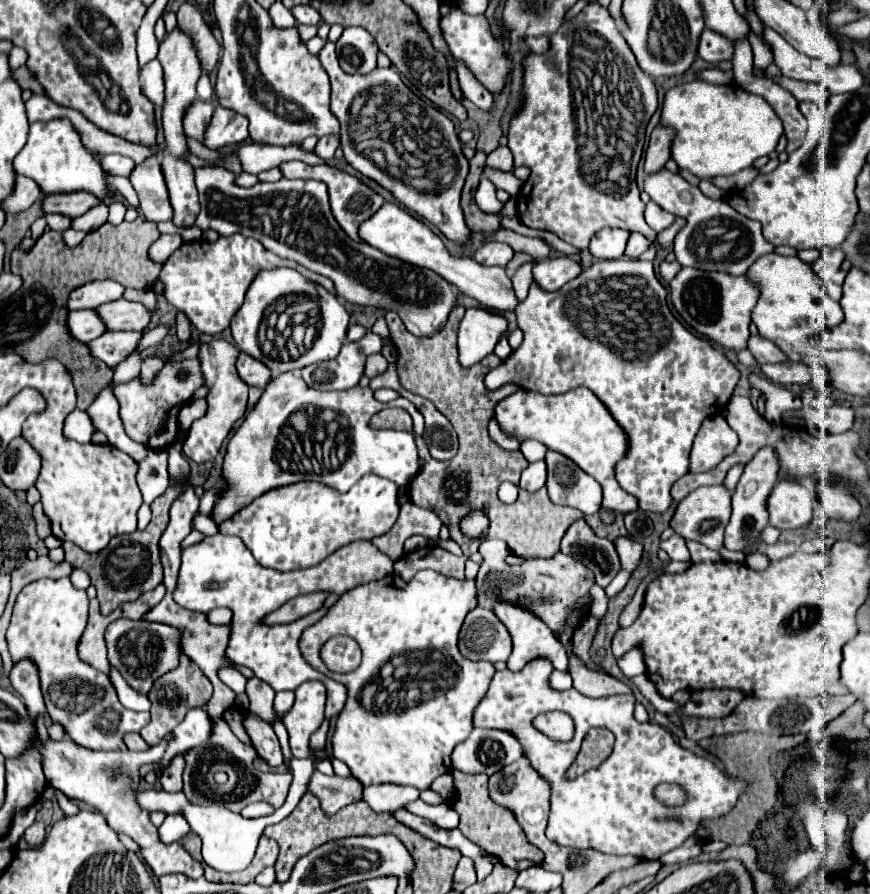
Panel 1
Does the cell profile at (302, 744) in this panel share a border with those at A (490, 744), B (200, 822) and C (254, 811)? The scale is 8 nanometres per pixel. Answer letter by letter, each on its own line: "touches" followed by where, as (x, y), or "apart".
A: apart
B: touches (303, 758)
C: apart

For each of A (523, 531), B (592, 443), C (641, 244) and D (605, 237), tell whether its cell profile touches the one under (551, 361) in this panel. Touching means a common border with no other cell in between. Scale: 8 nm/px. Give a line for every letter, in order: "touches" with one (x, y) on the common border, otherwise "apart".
A: touches (500, 385)
B: touches (612, 418)
C: touches (631, 258)
D: touches (610, 258)

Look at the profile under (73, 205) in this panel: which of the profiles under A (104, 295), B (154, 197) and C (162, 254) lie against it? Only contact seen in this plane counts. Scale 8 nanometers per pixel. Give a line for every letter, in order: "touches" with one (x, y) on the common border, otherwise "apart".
A: apart
B: apart
C: apart

